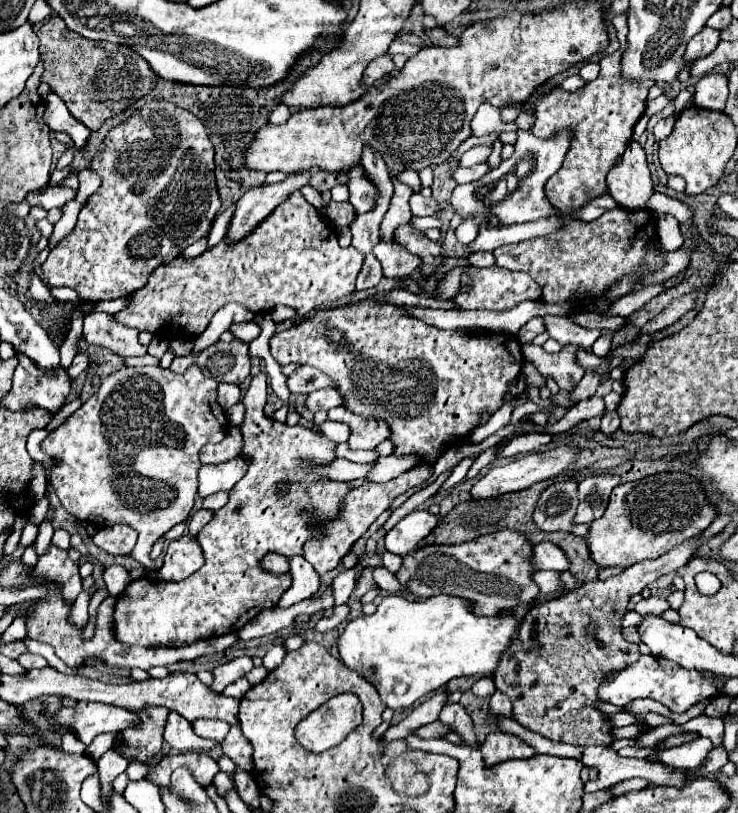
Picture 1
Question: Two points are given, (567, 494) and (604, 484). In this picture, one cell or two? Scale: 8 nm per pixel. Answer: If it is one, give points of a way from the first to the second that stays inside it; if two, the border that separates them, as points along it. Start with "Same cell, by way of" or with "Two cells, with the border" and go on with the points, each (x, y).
Two cells, with the border (578, 484), (578, 507), (576, 510), (574, 520), (575, 523), (578, 524), (588, 524)

